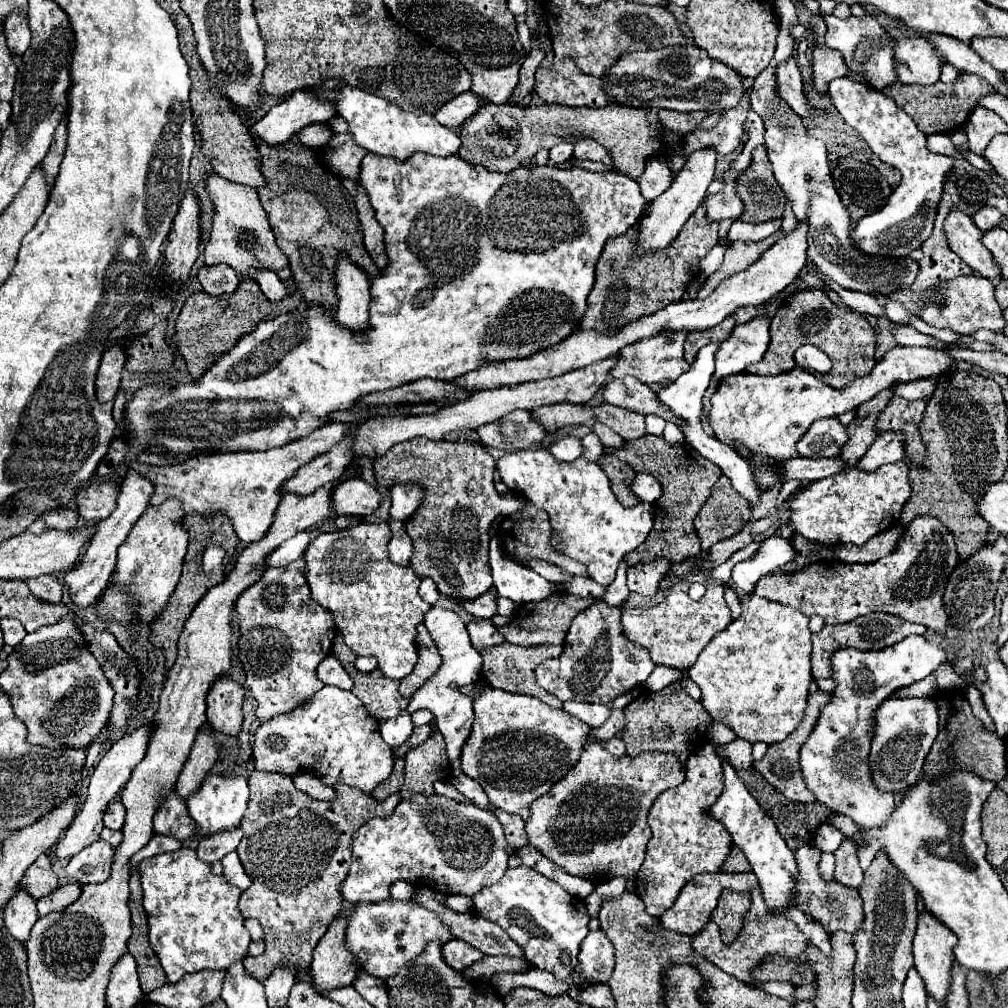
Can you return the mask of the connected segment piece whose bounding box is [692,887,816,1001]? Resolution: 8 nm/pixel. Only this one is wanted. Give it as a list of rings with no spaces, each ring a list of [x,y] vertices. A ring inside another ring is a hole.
[[[754,887],[750,893],[752,893],[752,905],[746,911],[744,927],[732,945],[724,945],[720,938],[718,925],[714,921],[708,921],[708,925],[704,925],[704,929],[700,933],[692,935],[692,949],[696,953],[700,953],[702,957],[706,957],[708,961],[712,961],[724,973],[736,977],[738,981],[744,981],[746,985],[754,985],[754,977],[750,975],[750,971],[754,967],[760,967],[768,957],[782,957],[786,961],[794,961],[798,965],[800,977],[802,977],[802,983],[794,987],[794,999],[812,1001],[812,997],[816,997],[816,983],[814,983],[816,973],[812,973],[814,969],[806,955],[806,947],[810,945],[810,939],[796,927],[794,921],[786,919],[782,913],[776,913],[774,909],[770,909],[764,903],[760,887]]]

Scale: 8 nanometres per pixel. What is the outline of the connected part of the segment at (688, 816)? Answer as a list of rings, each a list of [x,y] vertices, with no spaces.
[[[710,743],[696,748],[686,763],[686,781],[656,797],[648,811],[648,825],[652,837],[646,847],[646,859],[636,875],[636,895],[644,901],[646,913],[659,918],[674,905],[680,889],[698,873],[716,873],[726,861],[732,839],[728,831],[712,817],[704,817],[704,809],[720,797],[724,787],[724,773],[715,746]]]

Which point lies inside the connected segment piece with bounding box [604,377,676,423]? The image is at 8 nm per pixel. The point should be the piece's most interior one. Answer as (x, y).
(629, 393)

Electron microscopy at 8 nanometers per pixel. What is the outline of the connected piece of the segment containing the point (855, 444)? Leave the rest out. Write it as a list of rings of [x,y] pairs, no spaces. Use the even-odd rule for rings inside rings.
[[[892,383],[888,389],[880,391],[876,397],[872,397],[864,405],[860,405],[856,417],[848,425],[850,439],[848,439],[848,445],[844,445],[844,449],[840,453],[840,457],[844,455],[850,461],[848,469],[854,467],[864,457],[868,447],[876,441],[876,437],[878,437],[878,433],[876,433],[876,419],[884,411],[888,401],[894,397],[894,387],[896,387],[896,383]]]

